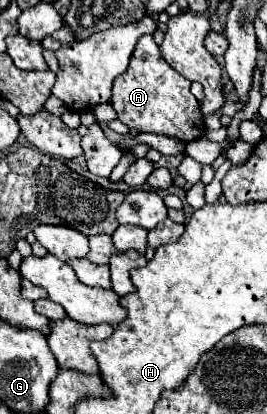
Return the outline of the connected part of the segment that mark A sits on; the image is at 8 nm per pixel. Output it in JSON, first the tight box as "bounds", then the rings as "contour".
{"bounds":[111,34,205,142],"contour":[[[145,34],[139,38],[125,74],[115,78],[111,104],[117,110],[119,120],[125,122],[129,128],[137,128],[141,132],[165,134],[191,142],[203,136],[205,126],[199,102],[189,88],[191,82],[187,78],[181,78],[181,74],[177,74],[177,70],[173,70],[165,62],[165,58],[161,58],[159,46],[155,44],[153,36]]]}

